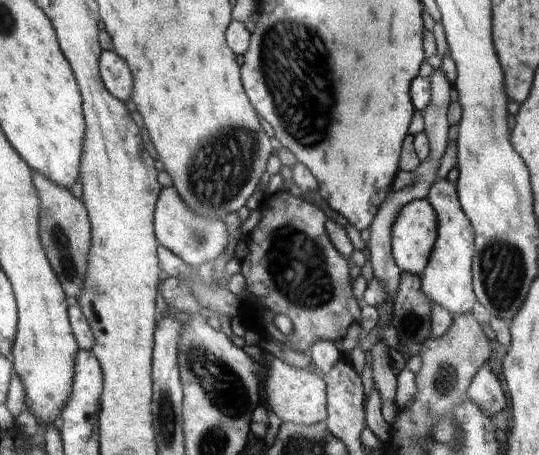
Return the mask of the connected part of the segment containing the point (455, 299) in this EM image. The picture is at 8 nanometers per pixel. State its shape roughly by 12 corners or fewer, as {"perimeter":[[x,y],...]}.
{"perimeter":[[449,180],[426,200],[441,240],[423,292],[451,315],[475,304],[473,226]]}

